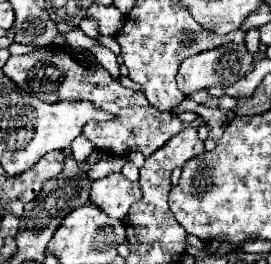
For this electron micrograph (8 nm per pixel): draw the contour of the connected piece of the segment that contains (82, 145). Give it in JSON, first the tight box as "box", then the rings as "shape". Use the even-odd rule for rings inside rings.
{"box":[71,134,93,166],"shape":[[[81,134],[73,144],[71,144],[71,152],[73,152],[73,156],[75,156],[75,160],[83,166],[85,164],[85,160],[89,158],[89,154],[93,152],[93,144]]]}

